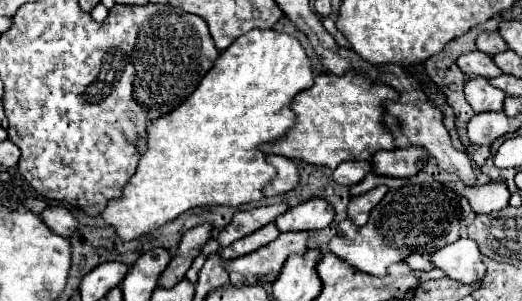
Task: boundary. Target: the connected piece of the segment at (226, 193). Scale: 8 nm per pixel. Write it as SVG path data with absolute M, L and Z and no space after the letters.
M253 29L245 35L241 35L241 39L233 41L219 57L217 61L213 63L213 67L207 71L207 75L201 79L199 87L189 95L189 99L185 103L181 103L181 107L173 109L169 115L161 117L161 119L155 119L149 127L149 149L147 153L141 157L139 165L137 165L137 171L135 175L129 179L129 183L125 185L123 189L123 195L119 199L111 199L111 203L105 207L103 211L103 217L105 221L115 227L115 231L121 235L121 239L125 241L131 241L131 239L137 239L161 225L165 225L167 221L173 221L175 217L179 217L181 213L193 209L193 207L203 207L203 205L231 205L231 207L239 207L239 205L245 205L245 203L251 203L251 201L259 201L263 199L263 187L269 185L273 181L273 177L277 175L277 169L273 165L267 163L265 159L265 153L259 149L259 145L263 143L269 143L269 141L277 141L281 139L293 125L295 125L295 111L291 109L291 101L297 93L313 87L313 65L311 65L311 59L305 55L305 49L301 47L301 43L289 35L289 33L281 33L281 31L275 31L275 29Z

